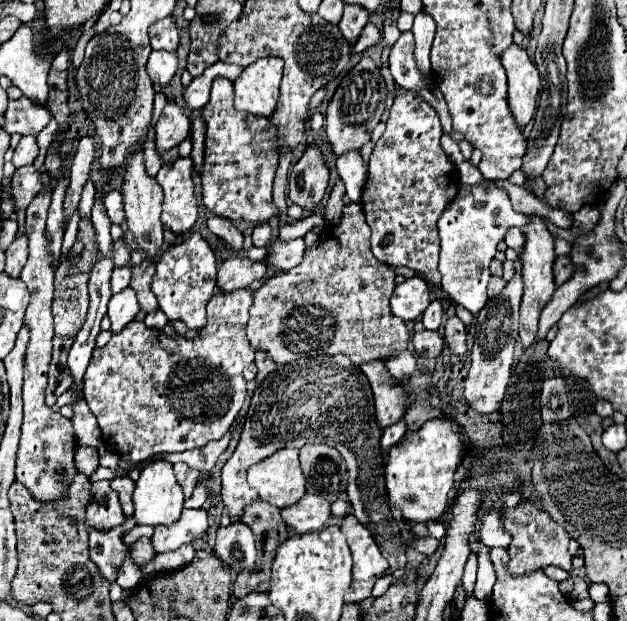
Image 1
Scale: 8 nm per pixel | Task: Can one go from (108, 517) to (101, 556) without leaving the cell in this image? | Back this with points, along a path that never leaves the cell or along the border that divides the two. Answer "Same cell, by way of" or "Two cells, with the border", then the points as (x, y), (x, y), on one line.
Two cells, with the border (88, 527), (95, 528), (96, 530), (106, 531), (111, 530), (112, 528), (120, 527), (126, 520)

